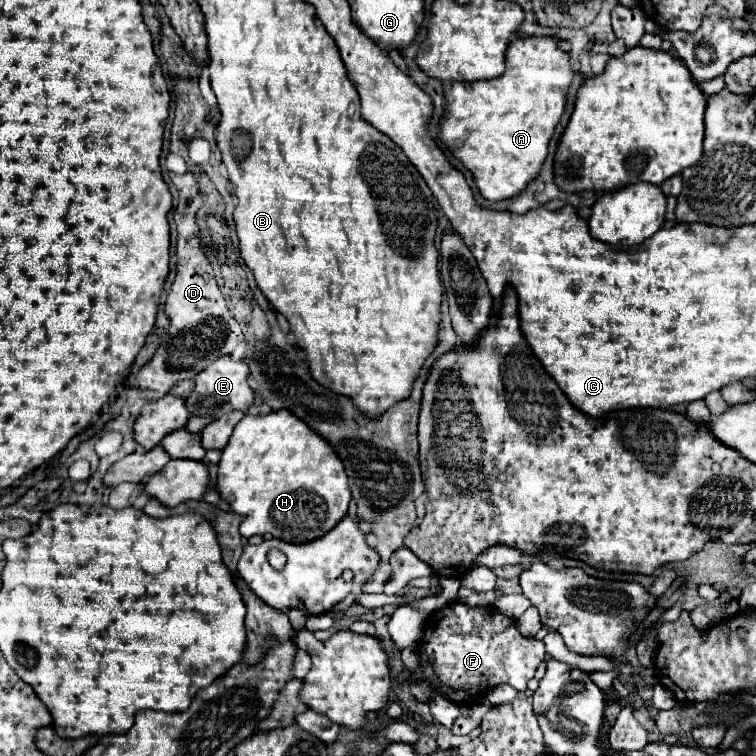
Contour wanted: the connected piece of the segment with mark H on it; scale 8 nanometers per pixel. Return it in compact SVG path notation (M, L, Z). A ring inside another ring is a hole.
M287 409L259 417L245 415L223 449L217 467L217 491L221 499L229 503L233 513L245 517L241 523L243 537L269 535L287 543L309 543L329 533L329 529L333 529L347 515L351 491L341 459L335 455L331 445L325 443L325 439L317 437L313 429L309 429Z

